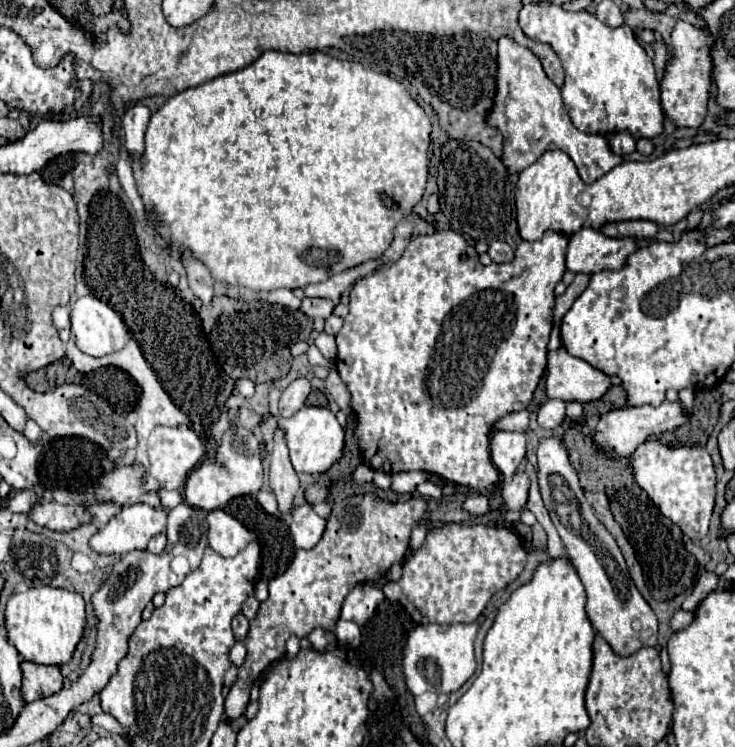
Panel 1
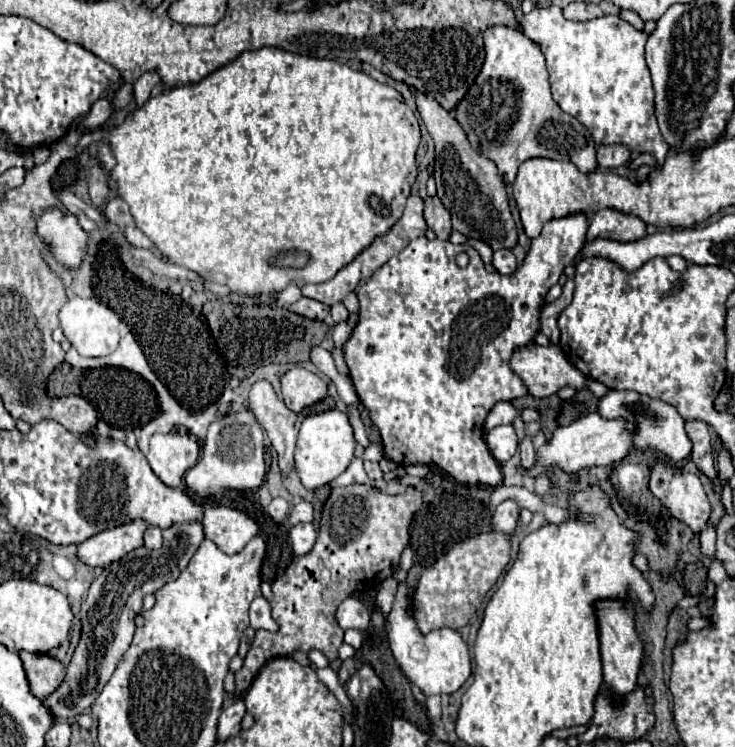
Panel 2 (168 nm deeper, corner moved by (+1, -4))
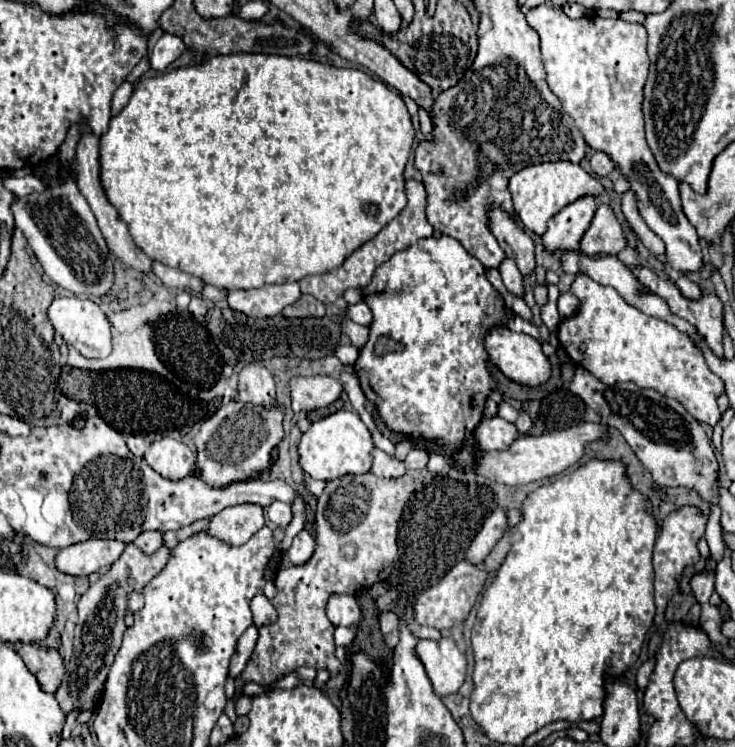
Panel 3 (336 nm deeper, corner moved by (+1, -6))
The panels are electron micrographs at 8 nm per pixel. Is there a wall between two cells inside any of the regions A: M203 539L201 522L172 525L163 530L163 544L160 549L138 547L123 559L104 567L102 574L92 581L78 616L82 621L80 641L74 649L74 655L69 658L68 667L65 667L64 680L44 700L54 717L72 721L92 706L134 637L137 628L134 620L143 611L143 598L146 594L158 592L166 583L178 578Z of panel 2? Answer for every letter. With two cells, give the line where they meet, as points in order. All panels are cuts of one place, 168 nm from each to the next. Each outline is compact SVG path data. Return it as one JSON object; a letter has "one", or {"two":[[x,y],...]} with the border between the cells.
{"A":"one"}

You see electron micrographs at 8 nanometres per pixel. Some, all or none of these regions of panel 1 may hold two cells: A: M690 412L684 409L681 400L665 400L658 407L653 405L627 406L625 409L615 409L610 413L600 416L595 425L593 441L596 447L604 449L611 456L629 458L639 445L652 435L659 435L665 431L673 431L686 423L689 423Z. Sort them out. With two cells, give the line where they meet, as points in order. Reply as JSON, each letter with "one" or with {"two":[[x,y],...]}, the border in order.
{"A":"one"}

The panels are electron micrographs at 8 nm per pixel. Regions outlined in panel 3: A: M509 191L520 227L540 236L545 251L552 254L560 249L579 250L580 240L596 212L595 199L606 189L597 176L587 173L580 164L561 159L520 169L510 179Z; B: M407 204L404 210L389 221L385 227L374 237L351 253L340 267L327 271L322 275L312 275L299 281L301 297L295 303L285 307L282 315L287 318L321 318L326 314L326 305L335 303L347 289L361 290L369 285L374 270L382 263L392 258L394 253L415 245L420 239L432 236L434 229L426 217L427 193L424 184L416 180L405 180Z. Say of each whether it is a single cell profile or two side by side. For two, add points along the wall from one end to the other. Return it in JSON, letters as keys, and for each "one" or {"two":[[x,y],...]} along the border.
{"A":{"two":[[595,198],[586,195],[566,204],[546,222],[546,227],[541,236]]},"B":{"two":[[301,294],[311,294],[325,306]]}}

